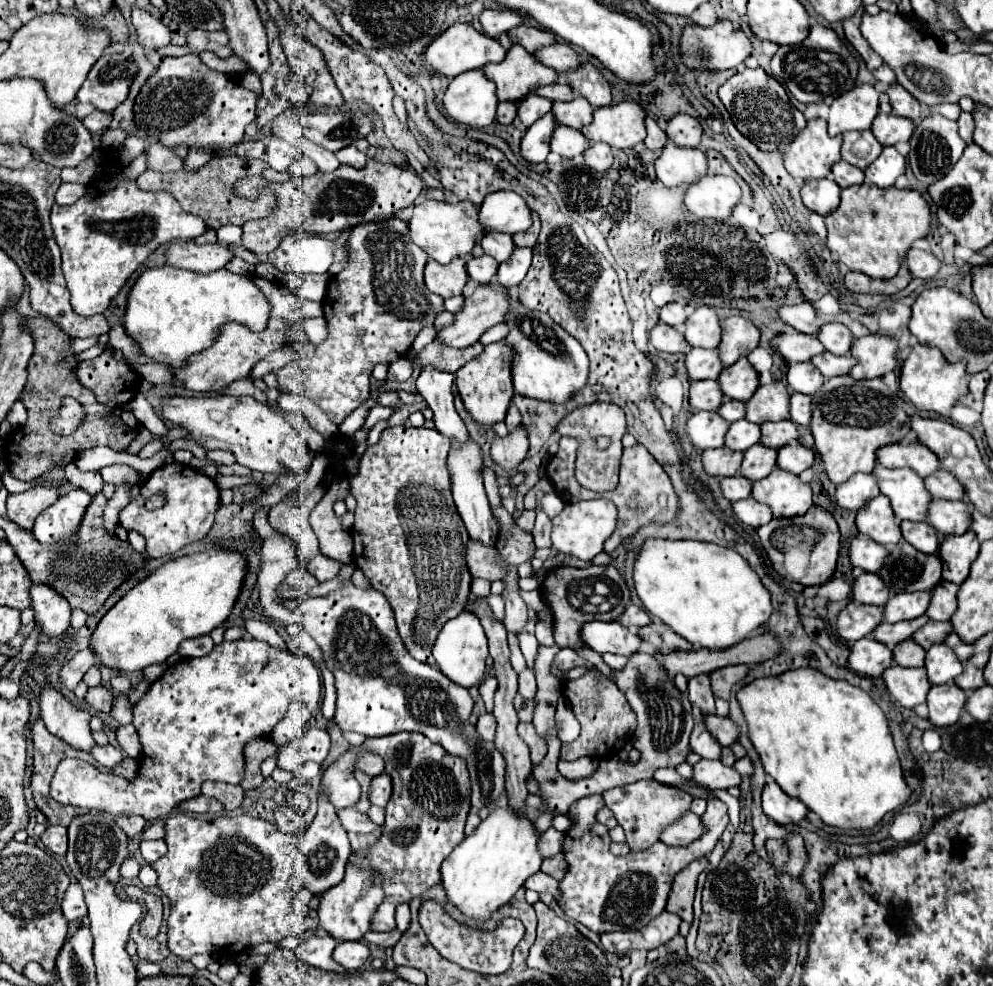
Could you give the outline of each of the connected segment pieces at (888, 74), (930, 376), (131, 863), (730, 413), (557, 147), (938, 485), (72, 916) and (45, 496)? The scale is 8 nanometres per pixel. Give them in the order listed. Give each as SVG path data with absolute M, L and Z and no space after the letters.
M885 65L877 67L877 69L873 71L873 75L875 75L875 79L877 79L877 81L881 81L881 85L883 85L883 87L887 87L887 85L895 83L895 75L893 75L893 71L891 71L889 67L885 67Z
M913 345L911 355L903 361L901 367L901 383L899 389L913 401L913 405L921 411L935 411L943 417L951 415L951 407L959 401L959 397L969 393L967 387L967 367L965 361L949 363L937 347L929 345Z
M127 857L125 863L121 865L121 877L129 877L129 879L133 879L133 877L139 875L139 869L141 869L141 865L139 865L133 857Z
M729 399L729 401L725 401L725 403L717 409L717 413L719 413L725 421L729 421L729 423L739 421L739 419L745 417L745 403L743 403L743 401L733 401L733 399Z
M559 125L551 137L551 151L559 153L561 157L575 157L581 155L589 147L589 139L579 129Z
M945 469L925 477L925 485L933 499L963 499L965 497L965 489L961 489L961 483L957 483L957 479Z
M71 883L61 901L61 911L67 921L81 921L87 915L87 907L83 901L83 891L79 883Z
M31 487L25 493L9 495L7 499L7 517L15 521L19 527L31 531L37 515L45 507L51 507L59 499L57 487Z

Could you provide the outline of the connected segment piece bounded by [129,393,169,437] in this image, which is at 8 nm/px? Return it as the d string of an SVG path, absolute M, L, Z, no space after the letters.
M143 393L135 395L135 399L129 403L129 409L135 413L135 417L139 419L139 423L141 423L145 429L149 429L153 435L157 435L157 437L165 437L165 435L167 435L167 431L169 431L167 425L155 415L153 407L149 405L149 401L145 399Z

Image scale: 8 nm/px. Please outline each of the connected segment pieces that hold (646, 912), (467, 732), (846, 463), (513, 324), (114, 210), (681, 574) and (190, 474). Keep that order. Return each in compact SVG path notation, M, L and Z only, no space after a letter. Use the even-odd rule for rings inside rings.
M589 795L573 803L569 809L569 817L575 821L575 825L567 831L563 843L563 855L569 863L569 871L559 883L557 901L561 903L561 909L565 911L565 915L569 915L569 919L583 923L595 933L629 929L637 931L645 927L651 919L655 919L661 911L665 911L667 893L671 891L673 877L691 861L711 853L729 823L727 805L719 799L709 799L707 811L703 815L707 831L691 845L669 847L659 841L645 851L631 851L627 857L615 857L609 853L609 829L605 825L599 825L595 819L595 813L603 805L605 803L601 795Z
M275 529L275 535L265 539L257 581L259 598L267 618L283 625L302 625L303 631L307 631L321 647L323 663L335 677L337 707L333 719L339 729L357 731L367 737L383 737L401 731L423 733L433 743L445 747L447 753L467 761L473 787L473 809L491 805L505 789L505 761L495 745L483 741L469 723L473 711L469 691L445 679L439 669L409 655L399 637L391 605L375 589L361 591L349 579L335 593L305 599L295 613L285 608L277 588L287 573L299 565L295 547L294 541L279 529Z
M851 375L831 377L825 381L821 391L813 395L813 419L811 433L815 437L815 451L821 455L825 463L825 473L829 479L839 485L845 483L855 473L871 473L877 463L877 449L889 443L899 443L909 433L909 415L905 413L901 399L895 391L891 391L881 379L857 381Z
M513 299L505 323L511 329L505 341L515 349L515 361L513 361L515 393L561 405L567 403L577 391L585 387L589 379L587 353L583 351L579 341L573 339L565 329L561 329L549 315L529 311L517 299ZM525 317L531 321L531 329L533 329L531 335L525 335L521 331L521 323L525 321Z
M103 151L105 161L105 173L93 179L87 185L87 191L83 197L79 197L73 205L53 205L51 209L51 225L55 233L55 241L61 249L63 259L63 273L67 287L71 291L71 305L77 315L93 317L99 313L105 313L113 297L121 291L121 287L127 283L127 279L133 275L133 271L139 269L139 265L161 245L173 241L173 239L195 239L207 231L205 221L185 213L181 205L175 201L169 191L143 191L137 187L135 179L119 177L115 169L121 169L117 151Z
M647 539L635 561L633 581L645 609L669 625L677 635L689 643L707 649L725 649L741 639L747 639L753 631L763 627L773 613L771 595L763 587L757 573L747 559L729 547L701 541L671 541L671 539Z
M173 461L173 463L167 463L159 469L155 469L147 477L147 481L141 485L139 495L133 495L129 505L121 511L119 525L125 531L141 533L147 541L147 557L159 559L165 555L173 555L179 549L183 549L185 545L191 545L191 543L203 539L209 533L209 529L213 527L213 519L215 519L219 505L221 505L219 489L211 477L199 473L191 465ZM159 491L167 493L169 501L157 511L147 511L145 501L153 493L159 493Z

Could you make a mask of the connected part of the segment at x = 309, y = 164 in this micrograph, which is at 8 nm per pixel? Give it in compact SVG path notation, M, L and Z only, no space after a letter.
M309 157L297 159L297 161L291 165L291 169L289 169L291 177L309 177L309 175L313 175L315 171L317 171L317 165L315 165Z

